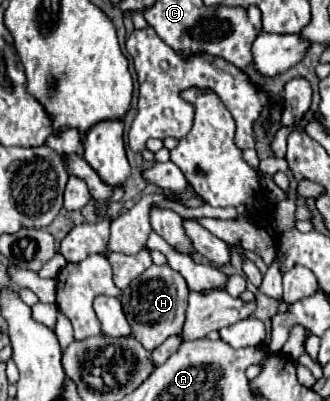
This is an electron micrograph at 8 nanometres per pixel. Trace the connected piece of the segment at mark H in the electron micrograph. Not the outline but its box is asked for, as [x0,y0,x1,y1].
[121,265,189,351]

